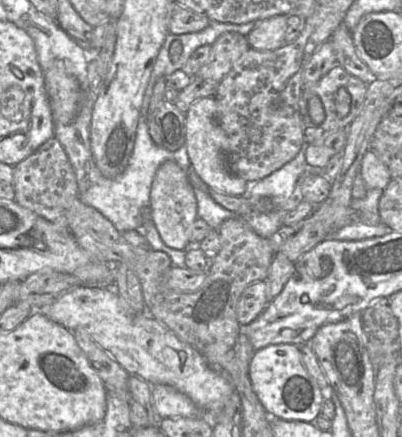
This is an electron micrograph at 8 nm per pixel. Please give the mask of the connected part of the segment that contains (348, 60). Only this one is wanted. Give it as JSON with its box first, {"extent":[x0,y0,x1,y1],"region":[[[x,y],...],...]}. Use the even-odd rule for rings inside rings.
{"extent":[330,21,377,84],"region":[[[344,21],[337,27],[330,38],[340,64],[348,73],[358,77],[366,84],[377,79],[368,65],[358,56],[352,40],[351,31]]]}

